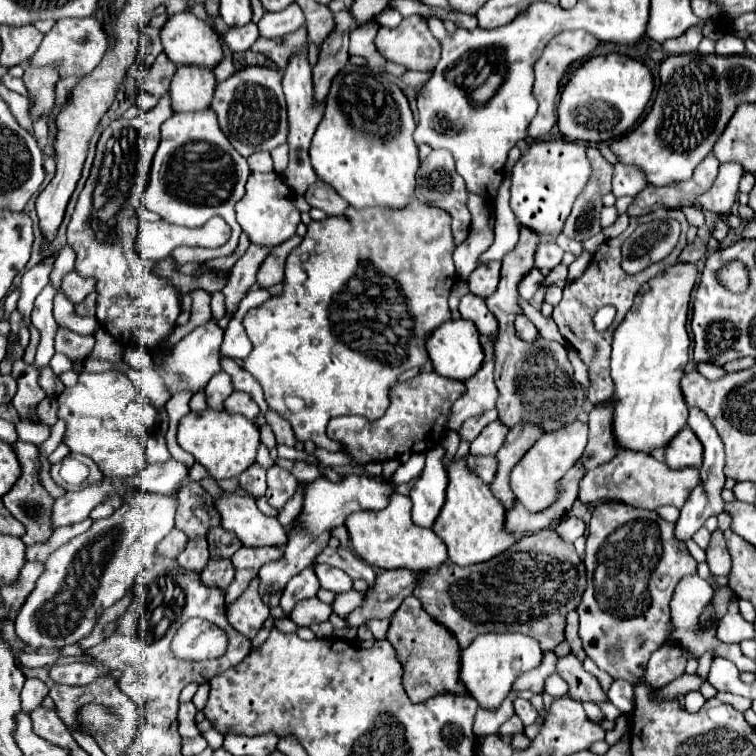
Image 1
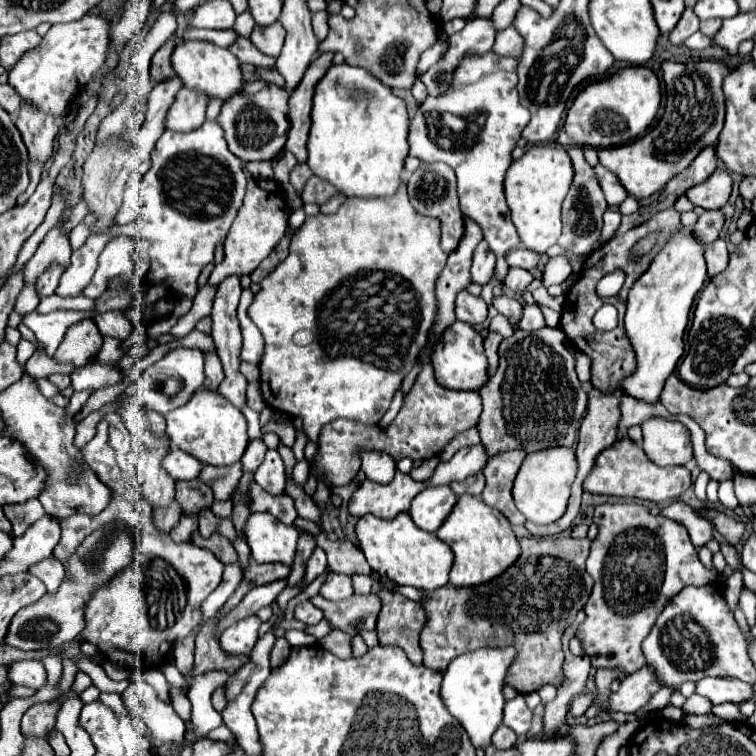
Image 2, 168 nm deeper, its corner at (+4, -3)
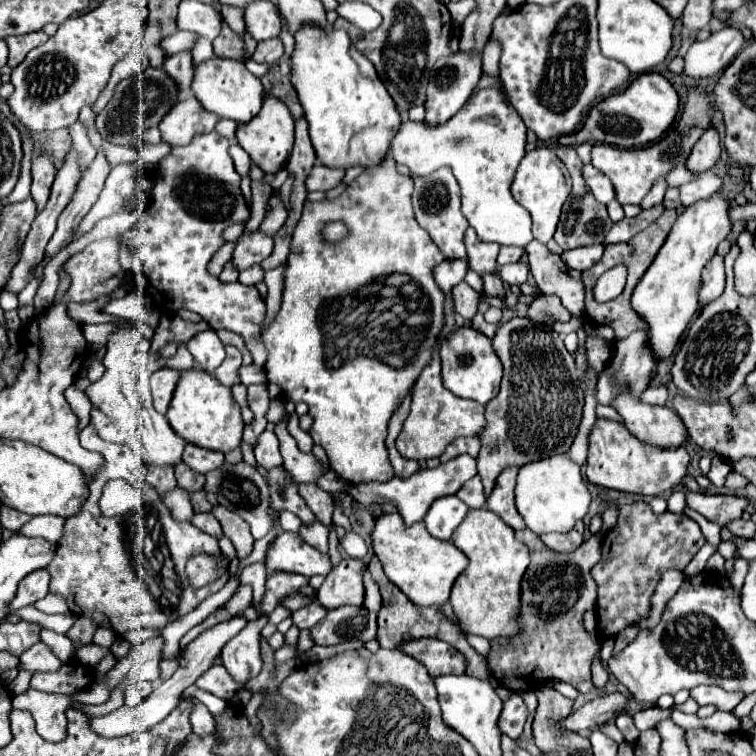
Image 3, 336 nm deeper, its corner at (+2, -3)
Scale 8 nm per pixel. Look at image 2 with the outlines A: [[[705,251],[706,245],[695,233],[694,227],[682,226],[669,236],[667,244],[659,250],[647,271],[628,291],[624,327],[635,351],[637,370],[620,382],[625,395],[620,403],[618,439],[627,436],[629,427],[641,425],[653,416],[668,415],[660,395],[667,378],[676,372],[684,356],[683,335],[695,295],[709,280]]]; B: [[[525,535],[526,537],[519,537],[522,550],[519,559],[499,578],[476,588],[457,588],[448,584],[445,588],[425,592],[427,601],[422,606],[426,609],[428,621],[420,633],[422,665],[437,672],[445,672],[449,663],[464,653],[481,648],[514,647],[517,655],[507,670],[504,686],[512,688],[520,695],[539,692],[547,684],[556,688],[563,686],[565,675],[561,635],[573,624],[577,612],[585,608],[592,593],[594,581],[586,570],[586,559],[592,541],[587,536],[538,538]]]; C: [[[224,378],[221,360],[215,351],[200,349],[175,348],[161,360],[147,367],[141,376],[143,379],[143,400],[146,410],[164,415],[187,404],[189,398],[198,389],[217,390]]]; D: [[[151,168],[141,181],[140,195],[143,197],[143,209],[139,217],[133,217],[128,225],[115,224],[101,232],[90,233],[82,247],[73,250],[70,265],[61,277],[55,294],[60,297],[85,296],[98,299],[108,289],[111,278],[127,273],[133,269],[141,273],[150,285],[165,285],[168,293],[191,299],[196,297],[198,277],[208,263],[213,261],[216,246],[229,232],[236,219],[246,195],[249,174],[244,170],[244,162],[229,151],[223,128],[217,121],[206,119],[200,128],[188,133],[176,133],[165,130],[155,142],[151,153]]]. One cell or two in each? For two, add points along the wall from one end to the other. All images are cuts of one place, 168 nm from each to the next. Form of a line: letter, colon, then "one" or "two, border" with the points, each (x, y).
A: two, border (625, 394), (649, 403), (657, 399), (659, 400)
B: one
C: two, border (202, 351), (203, 369), (203, 387)
D: two, border (135, 268), (133, 240), (125, 235), (112, 237), (100, 251), (96, 269), (81, 294)

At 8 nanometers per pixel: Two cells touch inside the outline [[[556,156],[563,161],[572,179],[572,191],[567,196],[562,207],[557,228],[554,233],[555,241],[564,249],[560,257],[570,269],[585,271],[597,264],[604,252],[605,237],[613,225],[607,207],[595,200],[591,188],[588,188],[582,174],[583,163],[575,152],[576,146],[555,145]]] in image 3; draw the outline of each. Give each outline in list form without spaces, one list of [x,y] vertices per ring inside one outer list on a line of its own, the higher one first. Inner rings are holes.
[[[555,145],[555,148],[556,156],[559,156],[559,160],[563,161],[572,179],[572,191],[567,196],[565,204],[563,204],[562,213],[554,233],[555,241],[564,250],[594,244],[604,244],[605,237],[607,237],[613,223],[609,217],[607,207],[595,200],[595,196],[592,196],[591,188],[588,188],[587,183],[584,181],[582,174],[584,165],[575,152],[576,146],[564,147]]]
[[[604,244],[576,247],[576,249],[564,250],[560,257],[563,263],[570,269],[585,271],[597,264],[604,252]]]

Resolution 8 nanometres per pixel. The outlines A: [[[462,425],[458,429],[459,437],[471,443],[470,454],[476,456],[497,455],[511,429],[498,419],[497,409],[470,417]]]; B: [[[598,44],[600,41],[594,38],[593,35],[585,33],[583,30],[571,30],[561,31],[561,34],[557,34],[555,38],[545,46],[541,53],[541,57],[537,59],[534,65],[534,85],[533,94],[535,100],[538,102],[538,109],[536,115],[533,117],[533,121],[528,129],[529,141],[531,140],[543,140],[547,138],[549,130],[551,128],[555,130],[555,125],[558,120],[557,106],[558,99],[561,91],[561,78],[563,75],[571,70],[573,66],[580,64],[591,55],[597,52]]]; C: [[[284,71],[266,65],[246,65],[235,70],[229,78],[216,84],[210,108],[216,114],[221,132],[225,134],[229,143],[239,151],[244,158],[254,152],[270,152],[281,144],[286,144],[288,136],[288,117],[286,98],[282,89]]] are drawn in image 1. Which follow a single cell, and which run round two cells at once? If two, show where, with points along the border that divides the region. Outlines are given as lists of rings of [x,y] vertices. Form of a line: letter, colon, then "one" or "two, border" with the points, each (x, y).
A: two, border (497, 419), (491, 421), (470, 442)
B: one
C: one

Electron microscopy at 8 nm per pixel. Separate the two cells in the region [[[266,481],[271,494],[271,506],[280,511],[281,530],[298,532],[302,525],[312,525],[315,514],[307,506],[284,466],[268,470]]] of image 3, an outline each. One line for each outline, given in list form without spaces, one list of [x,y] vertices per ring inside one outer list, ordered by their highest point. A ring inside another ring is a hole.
[[[284,466],[268,470],[266,481],[271,494],[271,506],[275,511],[287,510],[299,517],[302,525],[312,525],[315,514],[307,506],[297,490],[297,485],[289,477]]]
[[[281,510],[278,519],[279,524],[281,524],[281,530],[284,531],[298,532],[299,528],[302,526],[299,517],[287,510]]]

